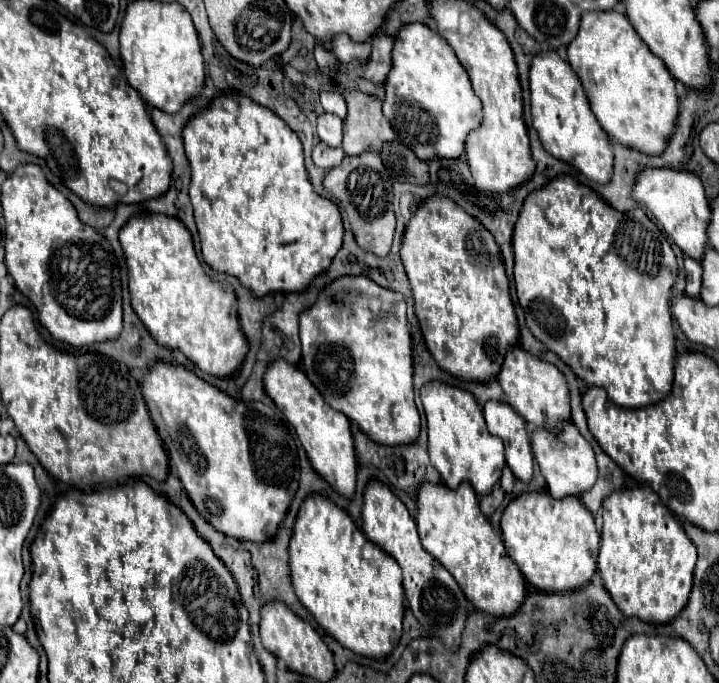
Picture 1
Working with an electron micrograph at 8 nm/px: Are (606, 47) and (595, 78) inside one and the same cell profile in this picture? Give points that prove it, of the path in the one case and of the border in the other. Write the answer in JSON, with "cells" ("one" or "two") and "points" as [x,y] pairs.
{"cells":"one","points":[[609,62]]}

